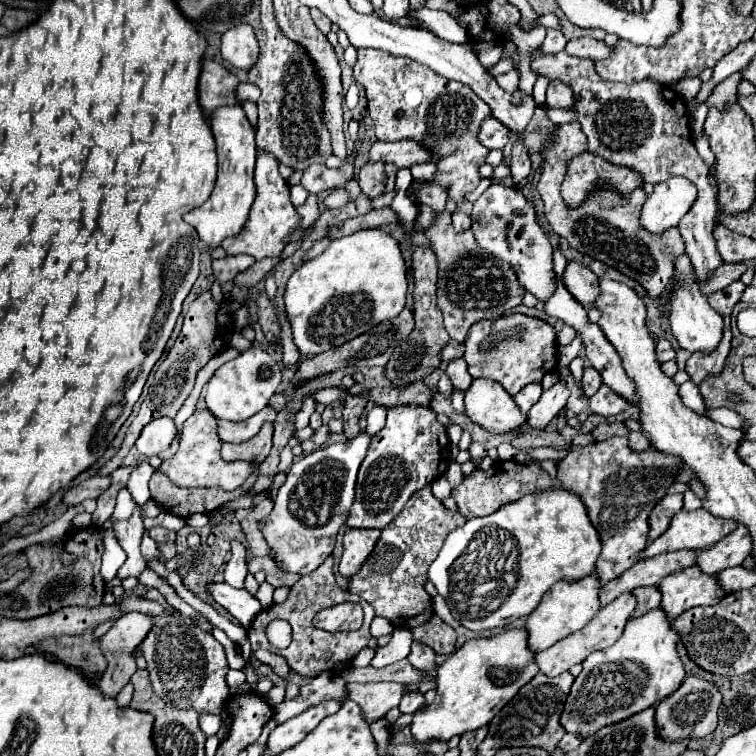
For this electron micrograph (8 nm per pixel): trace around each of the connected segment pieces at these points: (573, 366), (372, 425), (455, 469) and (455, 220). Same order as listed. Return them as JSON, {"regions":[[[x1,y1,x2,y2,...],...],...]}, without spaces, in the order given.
{"regions":[[[576,357,569,365,571,373,576,380,576,383,582,392,582,375,584,370,584,361,580,357]],[[374,407,368,411,368,425,366,425,366,435,374,437,386,423,386,409,384,407]],[[456,461,450,463,450,467,448,467,448,471,446,471,446,479,450,481,452,487,458,487,460,481,464,479,464,473,462,473,462,469,460,469,460,465,458,465]],[[454,211,452,213,452,225,456,231,466,231,466,229,470,229,470,217,464,211]]]}

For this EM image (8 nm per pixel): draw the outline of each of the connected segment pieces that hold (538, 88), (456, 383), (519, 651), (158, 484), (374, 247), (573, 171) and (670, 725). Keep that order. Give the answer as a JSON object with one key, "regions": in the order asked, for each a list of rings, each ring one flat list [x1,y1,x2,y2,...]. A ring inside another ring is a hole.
{"regions":[[[538,77,536,79,536,85,534,85,534,101,536,101,536,107,544,107,544,101,546,101,546,87,548,87,548,79,546,77]],[[454,359,450,361,448,369,446,369,446,375,450,377,452,381,452,389,460,391,460,393,466,393,466,389,472,385,472,377,468,375,468,369,466,369,466,363,464,359]],[[506,629,500,635,464,643,438,667,434,703,420,713,414,713,410,723,414,741,418,745,450,741,456,735,488,725,494,715,518,693,518,689,538,673,532,659,534,655,526,647,524,629]],[[254,469,245,483,232,492,226,492,220,487,178,487,160,471,154,471,148,485,150,485,152,499,160,503,164,511,186,519,194,513,210,515,226,501,246,496,259,474,259,469]],[[364,229,334,239,322,255,302,263,286,283,284,305,300,355,320,355,396,317,404,309,406,291,404,257,384,229]],[[586,151,584,155,578,155,578,157,568,161,566,177,564,177,562,185,560,185,560,195,562,195,568,209,576,209,576,207,580,207,580,203,584,203,588,199,590,193,594,193,598,189,610,189,610,191,620,193,622,197,628,197,642,183,644,183,644,179,642,179,642,175,638,171,634,171,630,167,622,167,622,165,612,165,606,159,600,159,600,157]],[[694,675,686,677,684,683,678,687,678,691,674,691,674,695,664,699,656,707,656,733,658,733,658,737,666,739,666,741,706,737,718,725,720,699,722,699,722,695,712,683,708,683,700,677,694,677]]]}

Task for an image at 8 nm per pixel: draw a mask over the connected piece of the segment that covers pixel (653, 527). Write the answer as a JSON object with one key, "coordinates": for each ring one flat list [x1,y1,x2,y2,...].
{"coordinates":[[666,495,664,499,660,499,660,503,652,509,650,515,650,541,654,541,668,529,672,517,680,509,682,509,682,495]]}

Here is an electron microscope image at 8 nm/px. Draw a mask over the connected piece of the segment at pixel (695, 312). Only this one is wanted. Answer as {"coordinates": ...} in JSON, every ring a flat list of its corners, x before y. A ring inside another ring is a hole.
{"coordinates":[[682,255,676,261,676,295,672,295,672,305,670,305,670,325,672,325,672,335,676,337,680,349,688,353,712,353,720,341,722,341,722,319,720,315,708,305,704,295,700,295,700,289,696,287,696,275,692,271,692,263,688,255]]}

